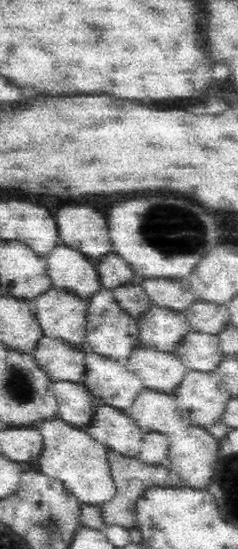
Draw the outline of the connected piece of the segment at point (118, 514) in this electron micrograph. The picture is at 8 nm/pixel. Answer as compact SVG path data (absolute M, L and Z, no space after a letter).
M112 449L108 450L107 455L117 491L108 502L100 506L101 517L105 523L116 523L127 529L136 527L136 501L146 490L152 490L155 487L186 485L186 481L178 473L173 471L172 468L166 469L158 465L148 465L140 461L138 456L130 458Z

